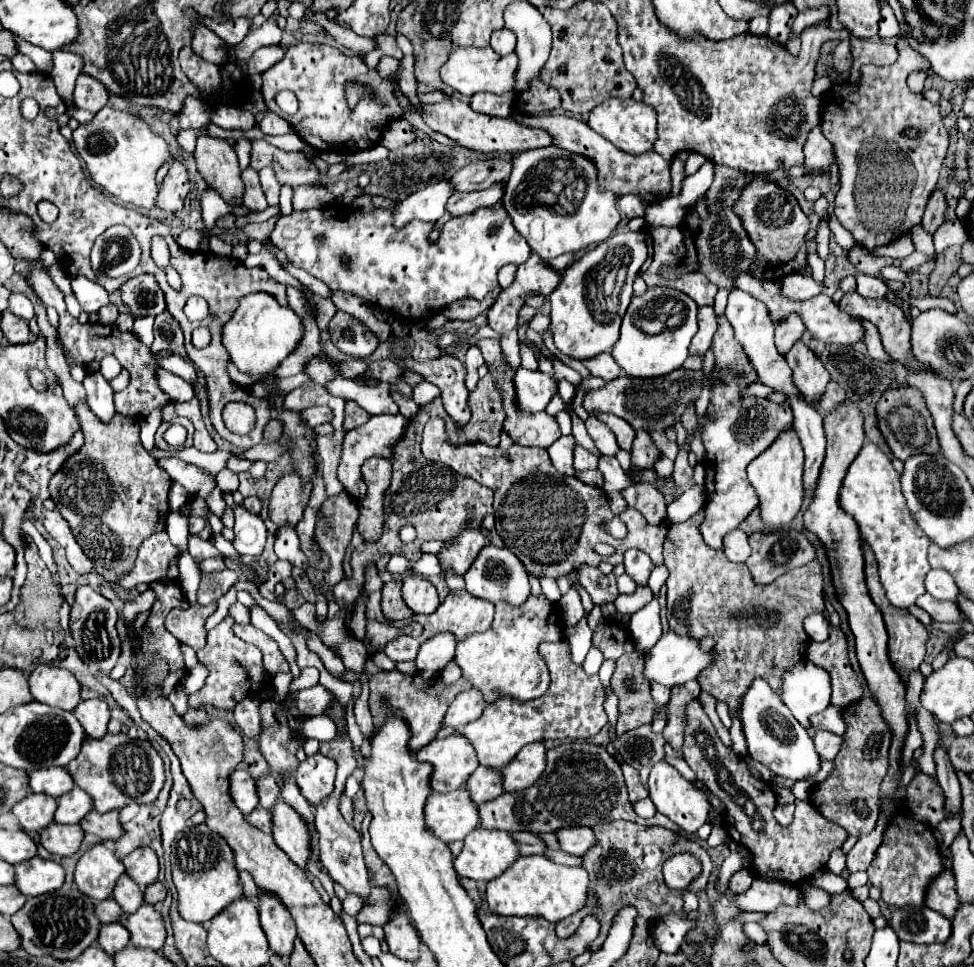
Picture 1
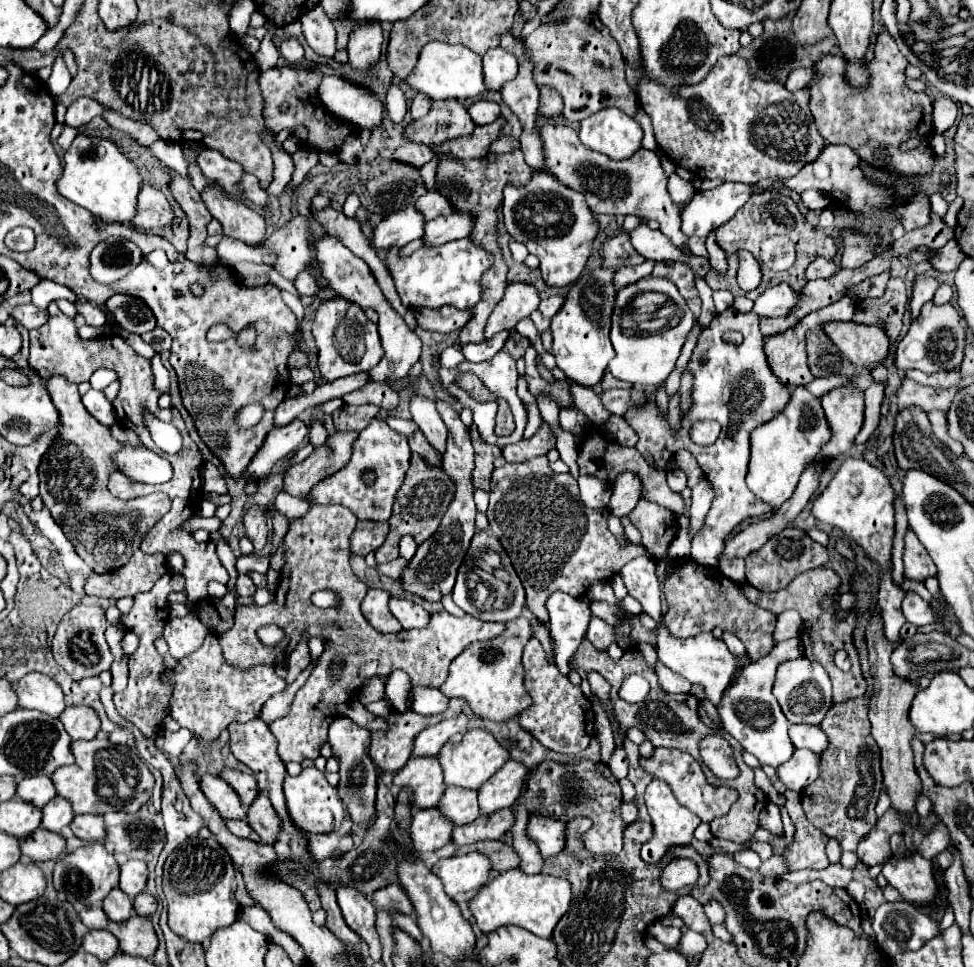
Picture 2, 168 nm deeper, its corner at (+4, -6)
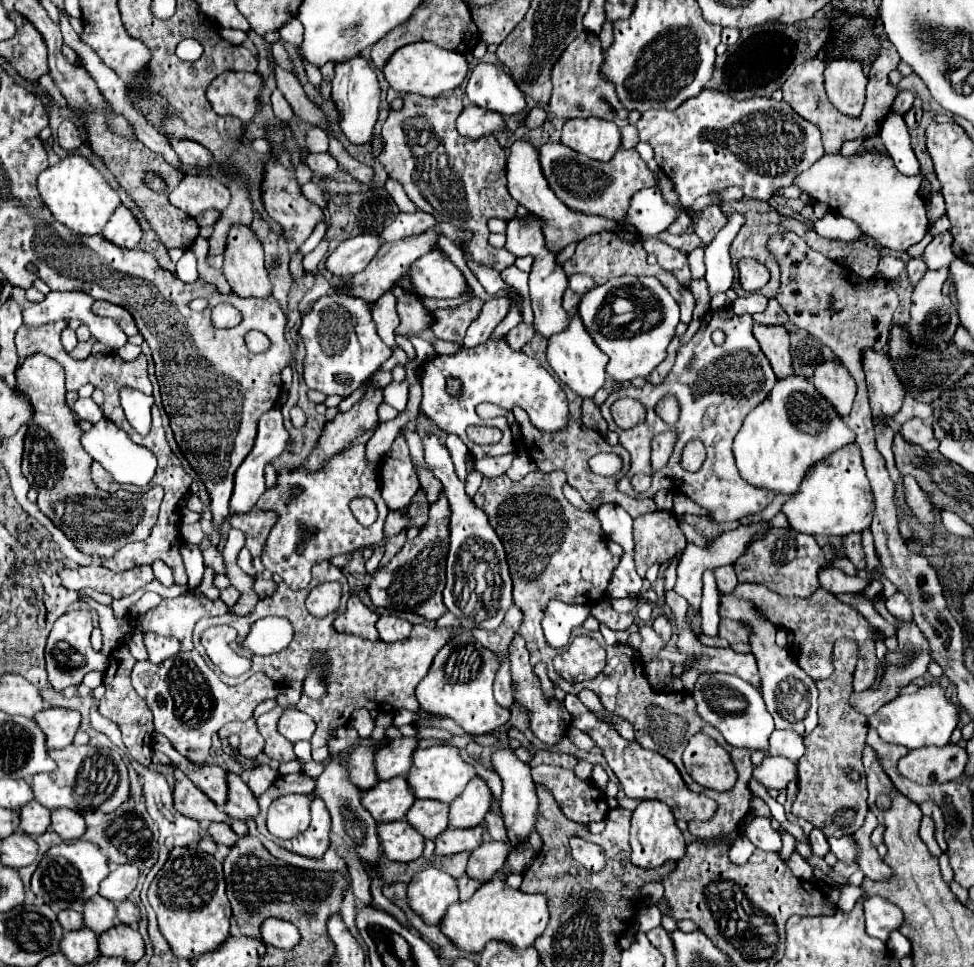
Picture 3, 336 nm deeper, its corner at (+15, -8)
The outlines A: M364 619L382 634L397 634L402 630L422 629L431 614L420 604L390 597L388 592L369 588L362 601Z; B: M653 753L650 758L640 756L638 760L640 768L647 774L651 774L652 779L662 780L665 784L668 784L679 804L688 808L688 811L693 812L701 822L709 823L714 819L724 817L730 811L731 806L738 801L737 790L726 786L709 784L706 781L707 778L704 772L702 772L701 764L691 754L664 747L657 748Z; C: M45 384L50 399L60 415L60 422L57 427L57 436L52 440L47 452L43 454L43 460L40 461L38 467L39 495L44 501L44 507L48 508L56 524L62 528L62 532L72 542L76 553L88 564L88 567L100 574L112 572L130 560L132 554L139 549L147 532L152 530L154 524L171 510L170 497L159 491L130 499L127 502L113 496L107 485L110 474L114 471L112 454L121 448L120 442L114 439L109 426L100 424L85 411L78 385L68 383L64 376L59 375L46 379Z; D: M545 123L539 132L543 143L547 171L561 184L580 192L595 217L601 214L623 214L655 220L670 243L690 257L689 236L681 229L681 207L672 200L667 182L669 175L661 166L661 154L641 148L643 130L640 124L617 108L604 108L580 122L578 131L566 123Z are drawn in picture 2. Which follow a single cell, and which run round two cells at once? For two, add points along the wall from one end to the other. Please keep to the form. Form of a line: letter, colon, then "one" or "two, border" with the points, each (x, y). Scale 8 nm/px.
A: two, border (391, 598), (388, 601), (389, 611), (403, 629)
B: one
C: one
D: two, border (577, 131), (578, 137), (585, 147), (600, 151), (612, 159), (625, 159), (640, 148)

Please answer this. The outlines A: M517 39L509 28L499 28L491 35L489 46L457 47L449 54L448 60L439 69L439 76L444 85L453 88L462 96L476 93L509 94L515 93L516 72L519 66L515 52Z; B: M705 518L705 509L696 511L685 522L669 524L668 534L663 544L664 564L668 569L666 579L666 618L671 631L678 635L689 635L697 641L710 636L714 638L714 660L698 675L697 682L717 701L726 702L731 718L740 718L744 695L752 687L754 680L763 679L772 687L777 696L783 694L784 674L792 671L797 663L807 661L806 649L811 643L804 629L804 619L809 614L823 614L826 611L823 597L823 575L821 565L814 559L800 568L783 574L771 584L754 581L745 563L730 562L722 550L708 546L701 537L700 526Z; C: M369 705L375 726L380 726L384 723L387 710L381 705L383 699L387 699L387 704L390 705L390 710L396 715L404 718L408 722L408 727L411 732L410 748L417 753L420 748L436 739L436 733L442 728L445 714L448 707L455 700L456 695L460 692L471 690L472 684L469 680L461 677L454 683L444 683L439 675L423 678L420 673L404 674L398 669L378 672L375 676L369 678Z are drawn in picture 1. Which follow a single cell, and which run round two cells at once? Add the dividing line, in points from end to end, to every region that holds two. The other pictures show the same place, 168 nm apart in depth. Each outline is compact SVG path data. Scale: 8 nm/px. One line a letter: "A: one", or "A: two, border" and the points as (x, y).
A: two, border (489, 46), (500, 54), (514, 51)
B: one
C: one

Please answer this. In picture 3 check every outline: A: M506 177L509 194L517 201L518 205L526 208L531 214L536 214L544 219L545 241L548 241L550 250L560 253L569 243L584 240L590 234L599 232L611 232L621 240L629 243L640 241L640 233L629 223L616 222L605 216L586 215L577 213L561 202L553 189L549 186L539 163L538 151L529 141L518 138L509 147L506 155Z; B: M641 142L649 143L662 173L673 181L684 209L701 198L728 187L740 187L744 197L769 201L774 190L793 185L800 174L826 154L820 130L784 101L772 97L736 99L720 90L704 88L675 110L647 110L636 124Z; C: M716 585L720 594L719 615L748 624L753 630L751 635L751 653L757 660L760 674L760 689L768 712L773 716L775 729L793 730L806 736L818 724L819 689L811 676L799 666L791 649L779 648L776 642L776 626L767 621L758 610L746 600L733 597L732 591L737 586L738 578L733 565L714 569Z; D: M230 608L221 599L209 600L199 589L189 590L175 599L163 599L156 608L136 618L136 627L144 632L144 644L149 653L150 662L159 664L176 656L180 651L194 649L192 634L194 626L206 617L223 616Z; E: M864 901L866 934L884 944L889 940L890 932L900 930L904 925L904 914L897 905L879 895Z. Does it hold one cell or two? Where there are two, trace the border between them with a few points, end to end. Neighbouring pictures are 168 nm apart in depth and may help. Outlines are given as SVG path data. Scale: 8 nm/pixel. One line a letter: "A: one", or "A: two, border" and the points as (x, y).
A: one
B: one
C: one
D: two, border (144, 633), (146, 631), (153, 631), (160, 635), (172, 636), (179, 643), (180, 650)
E: one

